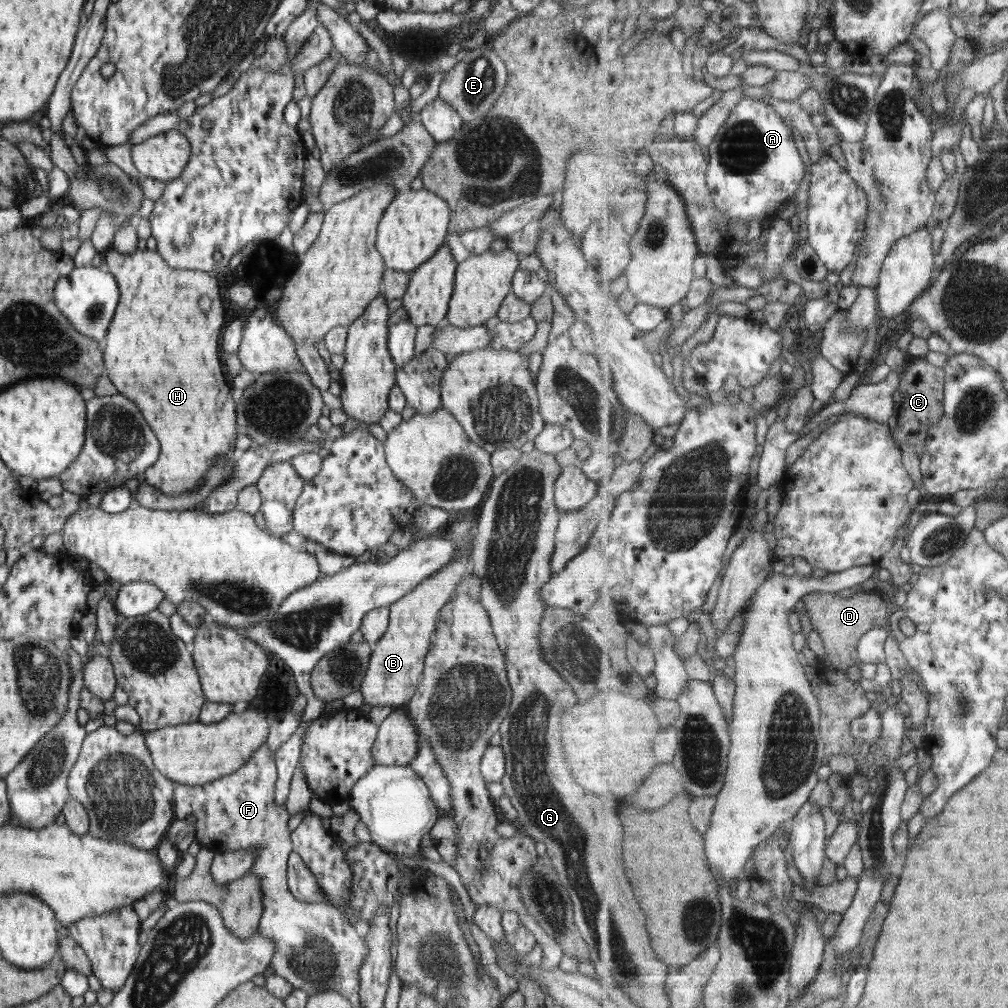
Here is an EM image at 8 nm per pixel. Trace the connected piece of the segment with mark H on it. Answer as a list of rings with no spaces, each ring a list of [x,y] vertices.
[[[110,248],[104,262],[103,266],[108,272],[114,275],[120,291],[118,306],[105,336],[106,346],[103,349],[104,366],[106,368],[105,374],[110,377],[112,384],[114,384],[119,394],[130,398],[130,400],[140,408],[140,412],[144,414],[146,422],[161,444],[158,460],[154,464],[151,464],[144,472],[145,480],[149,485],[158,488],[158,490],[162,490],[166,496],[172,496],[172,498],[174,498],[174,496],[184,496],[184,494],[188,494],[188,492],[196,492],[198,488],[202,488],[204,478],[208,476],[210,468],[214,466],[214,462],[216,462],[220,456],[224,456],[224,458],[231,458],[233,456],[236,440],[235,396],[232,394],[232,387],[226,382],[226,376],[224,376],[224,370],[222,370],[222,362],[220,362],[220,356],[218,356],[218,354],[220,354],[222,326],[229,320],[226,320],[226,316],[224,316],[224,304],[220,298],[216,271],[206,272],[204,270],[172,268],[162,259],[162,256],[157,251],[154,252],[154,250],[148,249],[138,250],[133,254],[123,254]]]

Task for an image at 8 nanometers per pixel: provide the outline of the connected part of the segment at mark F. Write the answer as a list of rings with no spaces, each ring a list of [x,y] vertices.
[[[264,742],[256,752],[247,760],[238,770],[227,774],[226,776],[218,777],[218,780],[212,780],[203,785],[174,785],[174,814],[175,819],[185,819],[186,816],[193,814],[197,818],[197,834],[195,840],[197,840],[205,848],[213,850],[214,853],[226,853],[226,852],[238,852],[238,850],[248,850],[248,848],[254,848],[258,855],[254,859],[253,866],[249,870],[249,873],[254,874],[256,878],[260,880],[262,884],[262,904],[264,906],[262,911],[261,919],[259,920],[258,931],[262,936],[270,938],[274,944],[276,944],[276,951],[270,959],[270,968],[274,970],[274,975],[282,975],[293,988],[304,989],[309,995],[316,994],[322,991],[329,991],[330,989],[336,990],[342,996],[354,1002],[359,994],[360,986],[360,967],[362,967],[362,961],[366,959],[366,953],[368,953],[368,948],[366,947],[366,940],[360,937],[360,928],[355,928],[354,925],[343,915],[341,910],[331,905],[330,903],[305,903],[298,900],[290,891],[287,885],[287,864],[289,863],[289,856],[293,852],[293,844],[290,838],[290,831],[287,827],[288,819],[290,815],[286,811],[286,807],[283,805],[278,805],[274,803],[274,789],[277,781],[277,766],[275,763],[275,758],[272,757],[272,750],[268,748],[267,742]]]

